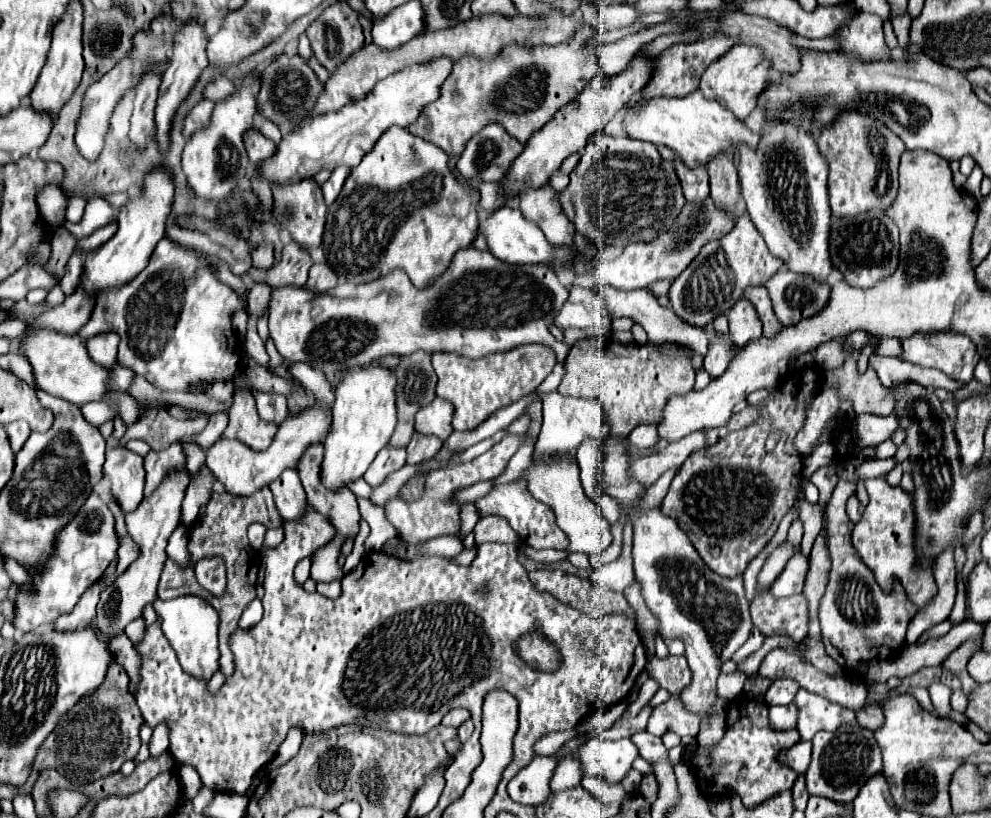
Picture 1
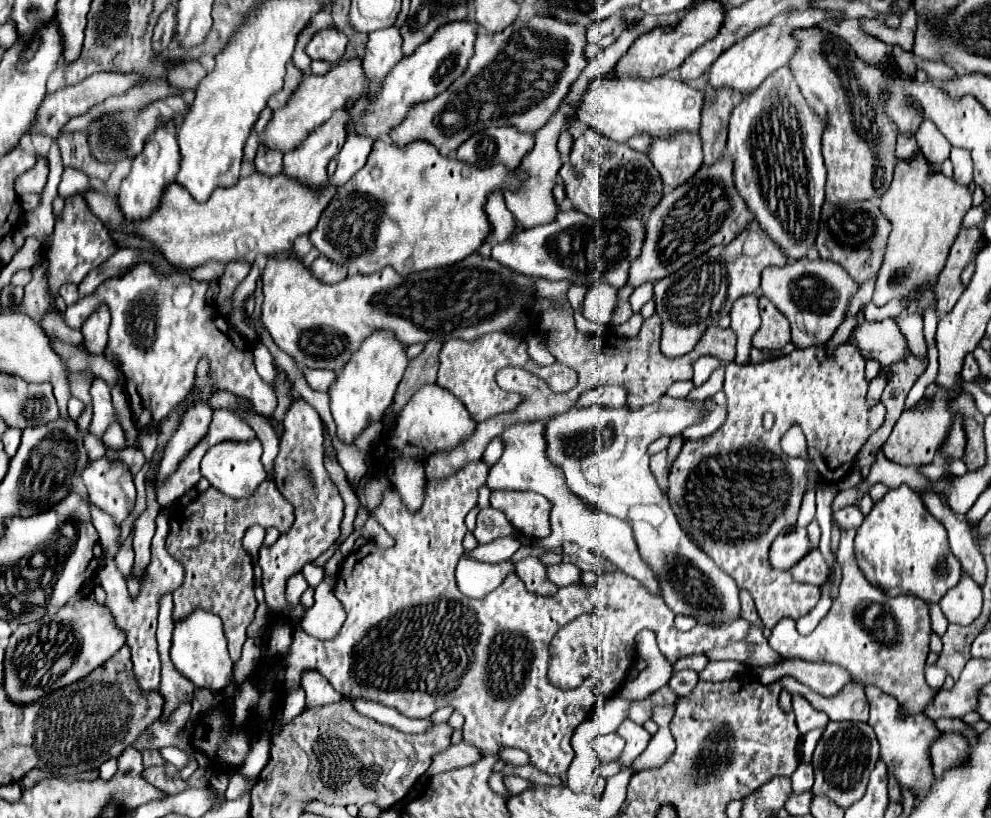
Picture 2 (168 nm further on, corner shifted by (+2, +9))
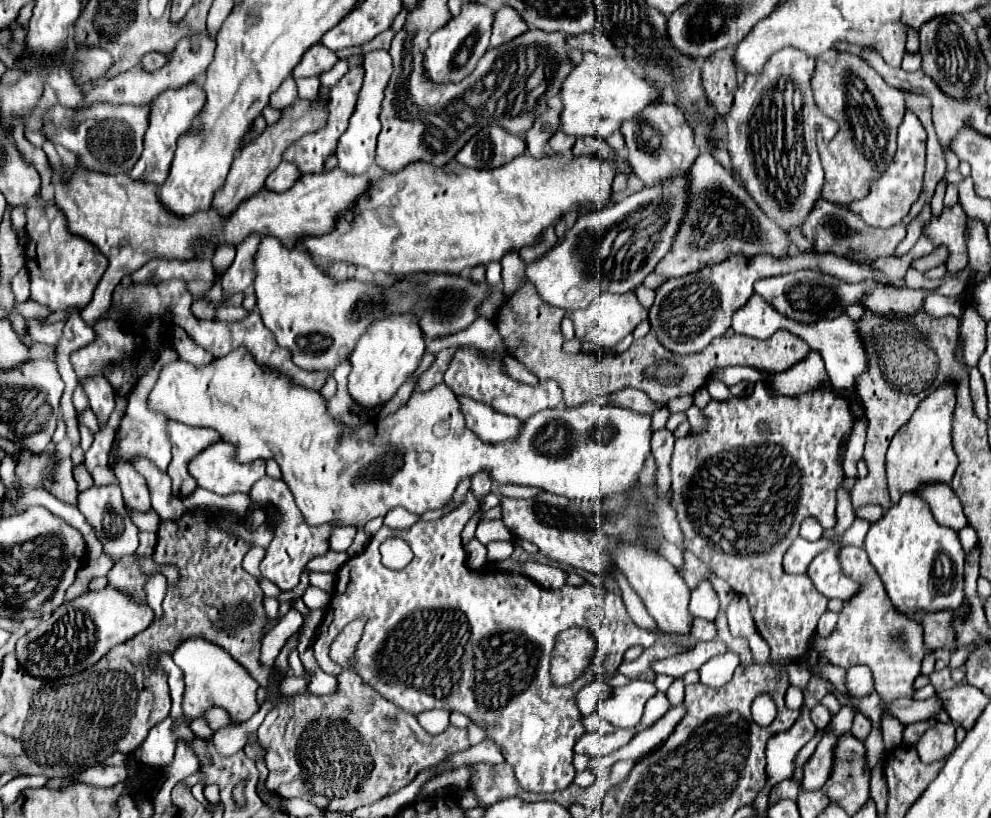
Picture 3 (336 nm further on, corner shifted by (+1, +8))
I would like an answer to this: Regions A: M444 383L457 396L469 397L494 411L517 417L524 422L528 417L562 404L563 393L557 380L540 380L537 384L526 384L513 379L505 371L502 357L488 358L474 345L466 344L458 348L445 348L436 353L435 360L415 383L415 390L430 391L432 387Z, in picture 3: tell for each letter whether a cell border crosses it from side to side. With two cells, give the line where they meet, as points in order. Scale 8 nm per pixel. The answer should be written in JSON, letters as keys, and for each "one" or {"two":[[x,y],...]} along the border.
{"A":{"two":[[456,348],[444,370],[443,382]]}}

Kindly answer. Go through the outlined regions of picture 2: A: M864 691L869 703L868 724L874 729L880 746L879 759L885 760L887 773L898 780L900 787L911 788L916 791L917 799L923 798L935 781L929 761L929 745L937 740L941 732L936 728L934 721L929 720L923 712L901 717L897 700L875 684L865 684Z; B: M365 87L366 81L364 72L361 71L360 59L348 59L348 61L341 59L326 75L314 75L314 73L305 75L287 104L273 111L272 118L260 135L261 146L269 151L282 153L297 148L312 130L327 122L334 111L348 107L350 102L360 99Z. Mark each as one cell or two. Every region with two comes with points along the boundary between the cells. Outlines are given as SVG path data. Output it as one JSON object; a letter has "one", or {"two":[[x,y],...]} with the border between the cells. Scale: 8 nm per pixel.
{"A":"one","B":"one"}

